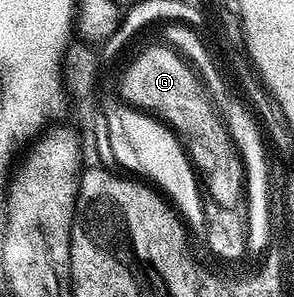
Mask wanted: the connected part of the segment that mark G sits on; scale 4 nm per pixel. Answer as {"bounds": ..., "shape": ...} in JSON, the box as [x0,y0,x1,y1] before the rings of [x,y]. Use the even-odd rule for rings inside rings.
{"bounds":[121,50,244,208],"shape":[[[156,50],[130,61],[126,68],[127,71],[121,77],[126,81],[127,96],[144,113],[165,121],[179,137],[202,187],[207,187],[209,200],[221,208],[231,207],[232,202],[244,200],[244,180],[239,175],[242,158],[234,142],[227,142],[230,135],[223,135],[223,129],[211,116],[207,101],[202,101],[199,89],[195,88],[195,80],[192,80],[184,64],[169,52]]]}

